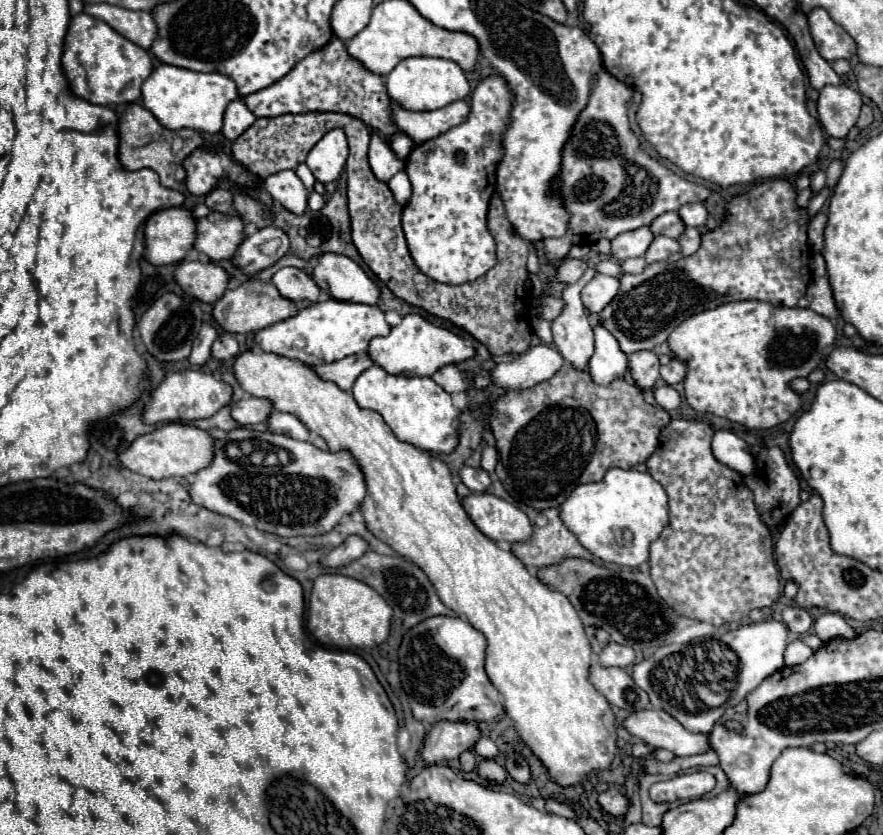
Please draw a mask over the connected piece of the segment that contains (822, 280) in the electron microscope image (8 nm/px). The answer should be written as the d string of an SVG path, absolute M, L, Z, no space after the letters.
M815 277L811 281L805 297L809 299L809 309L813 309L815 313L819 313L827 319L837 319L839 317L839 309L835 305L833 291L831 291L831 285L829 285L827 277Z

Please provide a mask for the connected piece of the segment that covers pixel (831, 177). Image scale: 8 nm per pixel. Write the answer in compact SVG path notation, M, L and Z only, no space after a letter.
M835 159L835 161L829 165L829 169L827 169L827 187L829 187L829 191L835 187L841 171L843 171L843 163L841 163L839 159Z

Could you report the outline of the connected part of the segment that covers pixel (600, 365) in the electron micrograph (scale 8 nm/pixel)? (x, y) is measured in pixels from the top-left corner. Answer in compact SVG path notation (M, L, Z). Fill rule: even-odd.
M601 325L595 327L595 353L591 355L587 369L591 379L599 385L621 379L627 371L627 355L619 349L617 339Z

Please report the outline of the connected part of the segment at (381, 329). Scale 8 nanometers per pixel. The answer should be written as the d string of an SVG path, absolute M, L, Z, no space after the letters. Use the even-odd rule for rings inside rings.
M329 299L303 307L297 311L297 315L257 331L253 335L253 341L265 353L275 353L287 359L301 361L305 365L321 365L363 353L373 337L389 335L389 331L391 327L385 323L385 315L379 307Z

